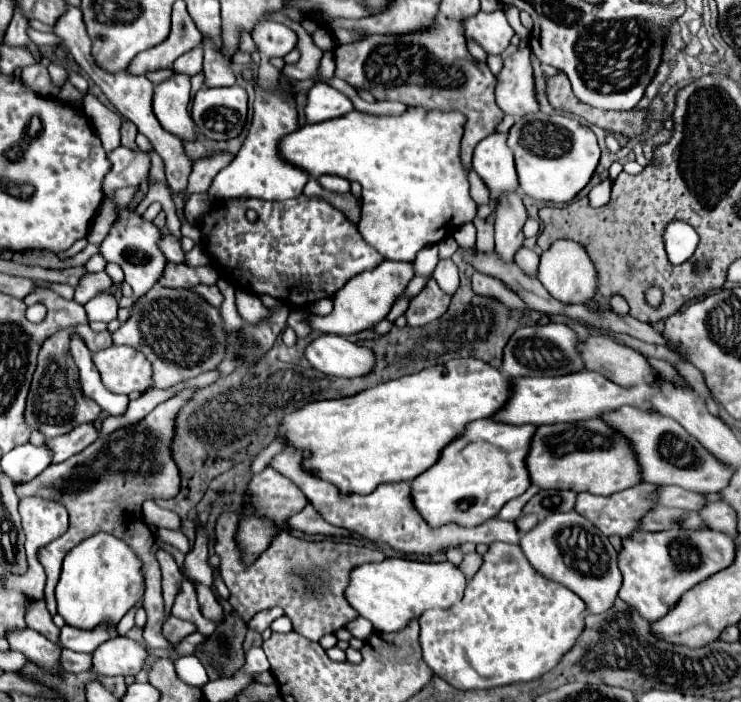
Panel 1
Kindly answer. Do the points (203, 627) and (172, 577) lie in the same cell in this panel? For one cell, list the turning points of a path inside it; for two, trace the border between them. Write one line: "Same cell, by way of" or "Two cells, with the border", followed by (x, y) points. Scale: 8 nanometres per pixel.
Two cells, with the border (170, 616), (171, 607), (174, 604), (174, 600), (177, 594), (180, 592), (181, 583), (183, 582), (184, 578)

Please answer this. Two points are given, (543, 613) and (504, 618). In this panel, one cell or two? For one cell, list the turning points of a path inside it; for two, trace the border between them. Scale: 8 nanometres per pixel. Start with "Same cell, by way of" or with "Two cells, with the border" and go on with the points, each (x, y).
Same cell, by way of (545, 619), (531, 614)

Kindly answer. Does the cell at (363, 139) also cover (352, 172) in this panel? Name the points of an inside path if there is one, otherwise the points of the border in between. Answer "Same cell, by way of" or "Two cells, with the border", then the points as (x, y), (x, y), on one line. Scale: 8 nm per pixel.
Same cell, by way of (356, 171)

